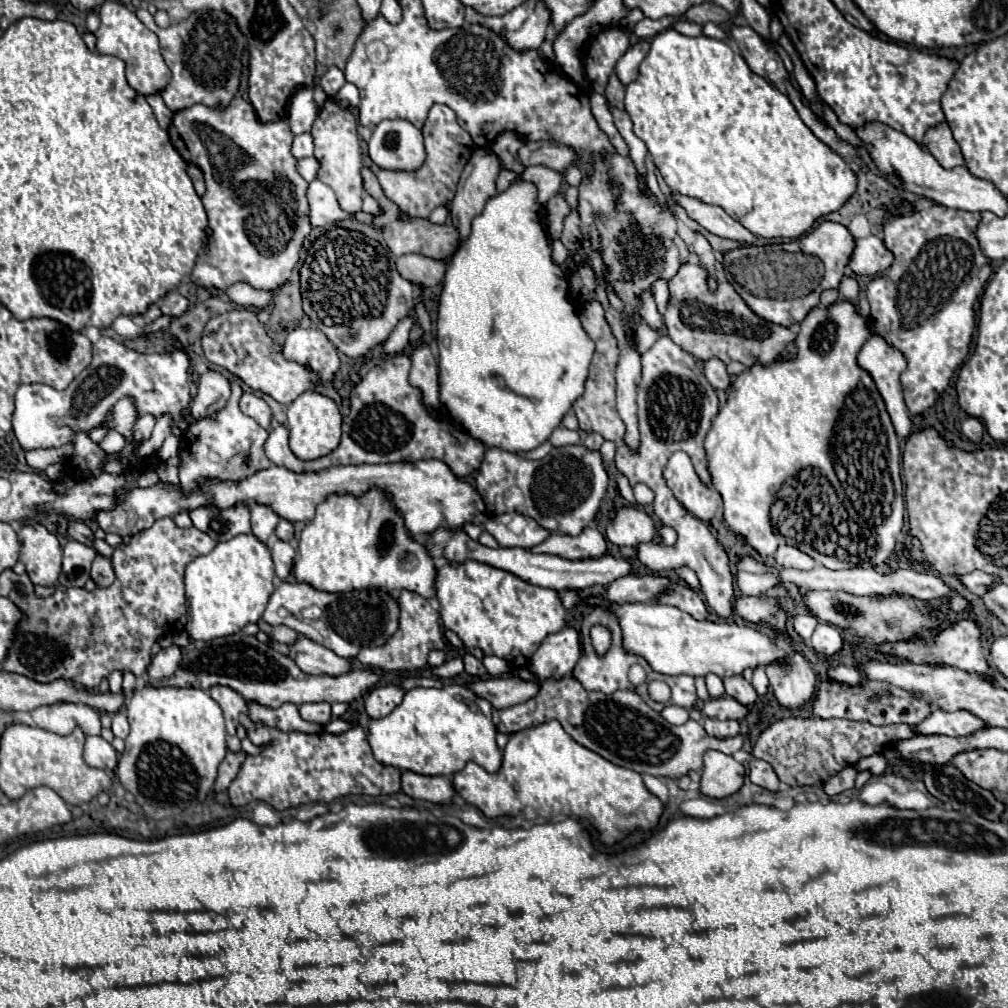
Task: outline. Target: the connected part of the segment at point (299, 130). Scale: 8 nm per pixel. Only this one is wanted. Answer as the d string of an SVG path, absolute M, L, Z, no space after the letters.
M299 88L293 94L293 116L291 116L291 100L287 104L287 122L293 134L305 134L311 130L317 118L317 106L313 102L313 88Z

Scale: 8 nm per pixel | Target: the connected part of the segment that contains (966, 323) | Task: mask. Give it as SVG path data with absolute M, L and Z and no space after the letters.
M919 198L911 214L897 214L883 224L883 242L893 252L893 264L871 278L867 284L867 300L871 306L869 326L881 334L891 346L907 356L907 370L901 374L905 404L911 414L921 414L947 388L953 372L969 354L969 344L975 332L975 302L991 276L989 258L981 252L975 230L981 222L981 212L963 212L941 206L929 198Z

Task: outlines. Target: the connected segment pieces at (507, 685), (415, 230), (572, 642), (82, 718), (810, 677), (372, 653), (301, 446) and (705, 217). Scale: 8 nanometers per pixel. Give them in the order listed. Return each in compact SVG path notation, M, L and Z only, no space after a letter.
M497 676L497 678L487 678L487 680L477 680L469 684L469 688L489 700L493 708L509 708L513 704L521 704L537 696L539 684L531 680L523 680L519 676Z
M363 166L361 168L361 176L363 176L365 192L379 202L381 214L373 216L373 224L379 226L379 230L383 234L383 240L387 242L389 250L393 252L393 256L423 254L423 256L429 256L429 258L435 258L435 260L447 260L447 258L451 258L457 252L457 248L461 244L461 238L459 238L459 230L455 226L451 226L451 224L433 224L427 218L411 218L411 216L407 216L405 212L399 210L399 206L395 202L391 202L383 194L383 190L381 190L381 186L377 182L377 176L371 172L371 168Z
M565 626L563 630L549 634L549 638L545 638L539 650L531 656L529 670L541 680L547 678L559 680L571 674L579 656L581 656L579 632L571 626Z
M57 702L49 706L39 706L31 710L33 722L49 732L55 734L71 734L75 726L81 726L81 730L87 736L99 736L101 734L101 722L97 710L93 710L87 704L81 702Z
M791 650L783 662L767 664L765 672L781 706L801 708L809 702L809 698L813 698L817 676L799 652Z
M401 590L397 604L399 604L397 632L391 638L387 638L387 642L383 646L367 648L357 654L357 660L365 668L379 668L379 670L387 670L387 672L391 672L391 670L401 670L401 672L419 670L419 668L427 666L427 654L431 650L445 650L445 636L441 632L439 614L435 618L435 608L431 608L427 598L423 598L421 594L411 592L411 590Z
M303 392L287 410L289 448L301 460L315 460L327 456L339 446L341 440L341 414L337 404L319 392Z
M671 192L671 198L675 204L679 204L687 210L689 218L699 222L711 234L721 236L721 238L731 238L737 242L747 242L747 244L755 242L755 236L749 230L745 230L739 222L729 218L729 214L725 214L725 210L721 210L719 206L705 204L699 198L683 196L679 192Z

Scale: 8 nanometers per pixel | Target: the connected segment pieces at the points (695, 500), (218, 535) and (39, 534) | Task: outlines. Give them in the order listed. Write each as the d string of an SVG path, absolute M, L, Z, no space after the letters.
M675 452L665 466L665 480L675 498L697 518L711 522L717 520L723 508L721 494L711 486L701 486L691 458L685 452Z
M235 504L231 508L217 506L199 506L189 510L193 526L209 534L215 542L225 542L239 534L249 534L249 508L245 504Z
M23 524L19 530L21 552L27 574L33 584L55 586L61 574L61 544L43 524Z

